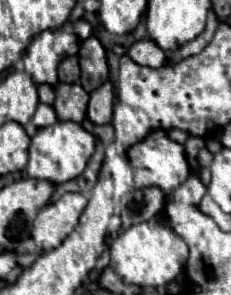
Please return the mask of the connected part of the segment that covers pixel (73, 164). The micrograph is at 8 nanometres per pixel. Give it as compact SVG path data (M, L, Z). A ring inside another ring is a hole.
M55 122L51 126L45 126L37 130L37 134L31 138L29 148L29 162L25 168L25 174L29 178L47 180L51 184L63 184L69 182L85 170L91 154L95 150L95 138L81 128L81 124L75 122Z

